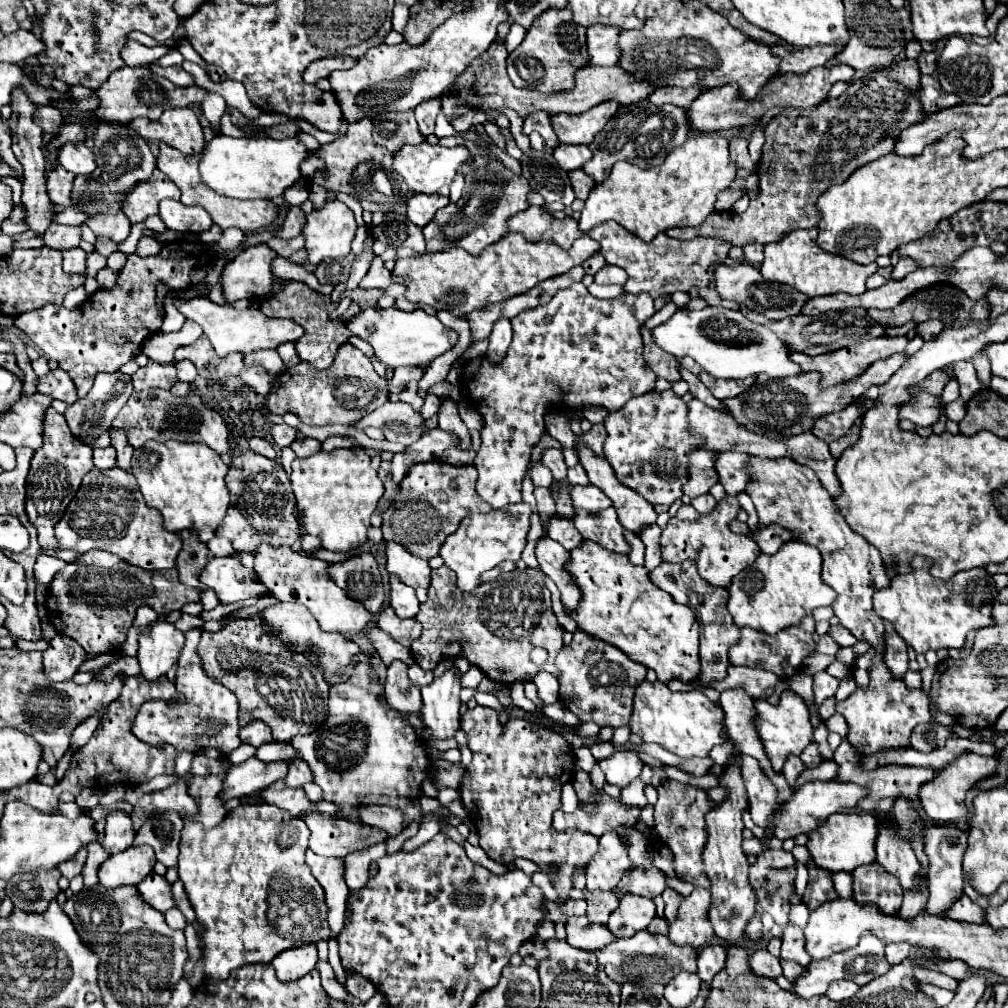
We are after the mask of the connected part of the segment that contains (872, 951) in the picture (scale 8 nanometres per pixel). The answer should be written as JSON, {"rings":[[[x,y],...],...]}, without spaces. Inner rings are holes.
{"rings":[[[864,933],[860,937],[860,943],[858,947],[854,949],[848,949],[848,951],[842,951],[842,953],[836,953],[828,959],[820,959],[820,961],[812,961],[808,965],[808,971],[798,977],[794,981],[794,993],[800,995],[800,997],[814,997],[814,995],[824,995],[828,985],[836,979],[850,979],[858,985],[866,985],[870,983],[874,977],[880,977],[884,973],[888,973],[888,969],[892,967],[888,961],[886,961],[886,955],[884,955],[884,949],[886,949],[886,943],[884,941],[878,941],[878,937],[874,937],[874,933]]]}

